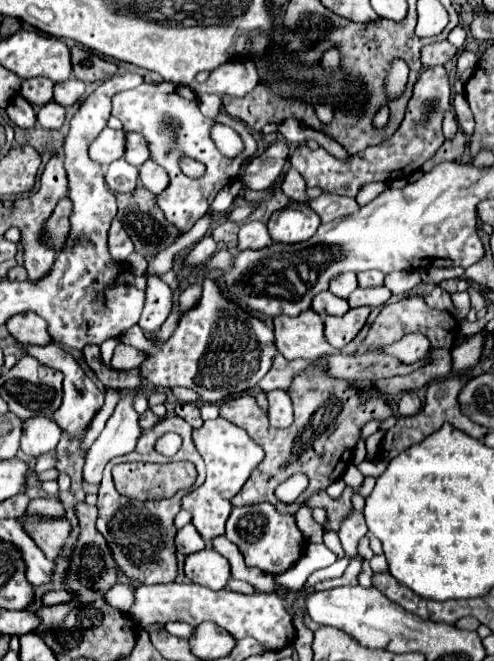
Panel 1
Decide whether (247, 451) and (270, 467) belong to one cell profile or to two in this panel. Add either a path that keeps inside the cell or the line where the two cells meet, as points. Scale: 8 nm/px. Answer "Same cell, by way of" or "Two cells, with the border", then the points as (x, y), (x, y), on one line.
Two cells, with the border (220, 416), (244, 428), (247, 434), (265, 451), (263, 462), (253, 470), (248, 482), (245, 482), (241, 491), (232, 499), (232, 507)

